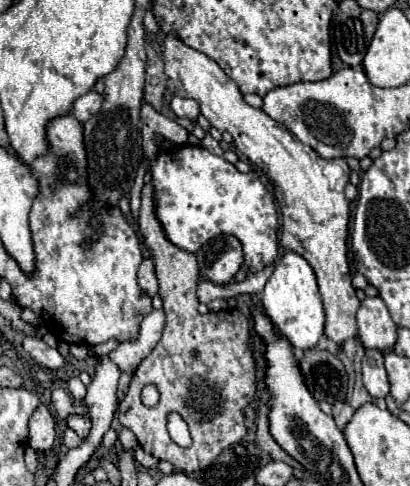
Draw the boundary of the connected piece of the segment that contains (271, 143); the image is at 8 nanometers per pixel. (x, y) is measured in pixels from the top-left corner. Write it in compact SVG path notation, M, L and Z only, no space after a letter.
M168 33L164 39L164 71L174 81L178 95L196 99L210 125L228 131L234 137L236 149L274 181L276 201L282 213L280 243L284 249L302 255L316 273L326 311L324 335L336 345L354 339L358 335L356 309L360 307L360 299L356 297L348 269L346 239L350 205L344 197L344 187L350 169L346 161L322 159L312 147L302 145L284 125L268 117L262 109L250 107L236 81L232 81L214 59L184 45L174 33Z

